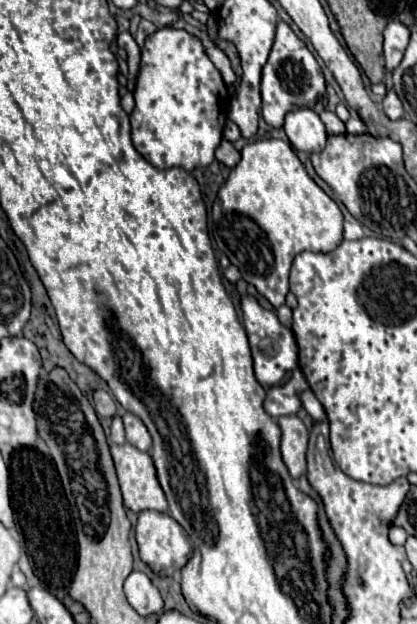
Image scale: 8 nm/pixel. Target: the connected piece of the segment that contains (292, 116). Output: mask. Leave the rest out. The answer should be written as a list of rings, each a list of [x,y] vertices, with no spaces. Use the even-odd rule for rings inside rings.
[[[298,108],[286,114],[284,130],[292,146],[300,152],[312,154],[320,152],[326,146],[326,128],[320,116],[310,108]]]

